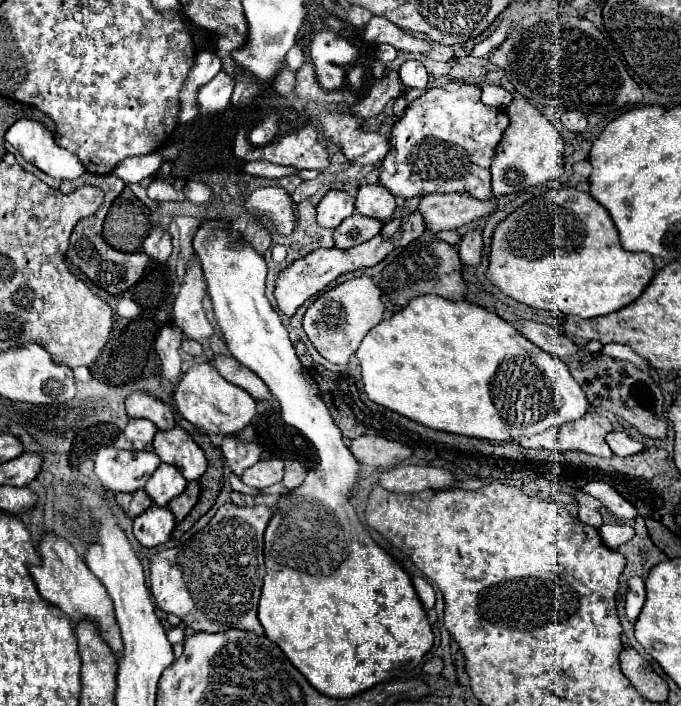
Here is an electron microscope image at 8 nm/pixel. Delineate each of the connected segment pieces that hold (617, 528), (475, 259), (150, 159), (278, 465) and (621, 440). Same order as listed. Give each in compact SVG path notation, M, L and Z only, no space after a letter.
M602 524L600 526L600 536L602 536L604 544L608 544L608 548L618 548L632 534L634 534L634 528L626 526L626 524Z
M468 232L464 234L462 242L458 244L460 250L460 260L466 266L480 266L482 262L482 250L484 250L484 242L482 242L482 232Z
M166 146L158 152L152 152L148 156L134 156L134 158L128 158L128 160L122 160L116 168L114 168L114 174L118 178L122 178L126 184L130 182L140 182L142 178L148 178L152 176L162 162L166 160L174 160L178 156L178 146Z
M268 460L256 462L254 466L246 468L242 474L242 482L252 488L266 488L284 478L284 462L282 460Z
M612 430L606 436L606 442L608 442L608 446L612 448L612 452L616 456L632 456L632 454L638 454L640 452L640 442L634 440L634 438L630 438L626 432Z

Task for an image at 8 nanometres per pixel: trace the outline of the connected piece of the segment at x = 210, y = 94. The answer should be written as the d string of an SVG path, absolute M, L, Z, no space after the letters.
M218 72L198 92L198 104L200 104L198 116L200 118L210 118L210 116L224 114L228 110L228 106L230 106L232 88L234 88L232 76L224 74L224 72Z

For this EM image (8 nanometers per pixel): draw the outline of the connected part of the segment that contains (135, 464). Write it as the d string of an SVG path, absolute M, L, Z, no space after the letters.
M112 446L100 448L94 460L94 472L100 478L104 490L114 494L118 492L136 492L142 490L148 478L160 464L160 458L154 452L124 452Z

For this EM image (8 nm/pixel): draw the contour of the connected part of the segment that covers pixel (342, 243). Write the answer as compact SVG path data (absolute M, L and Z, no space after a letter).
M352 214L334 230L334 246L346 250L358 246L370 238L374 238L382 230L384 222L376 218L368 218L362 214Z

